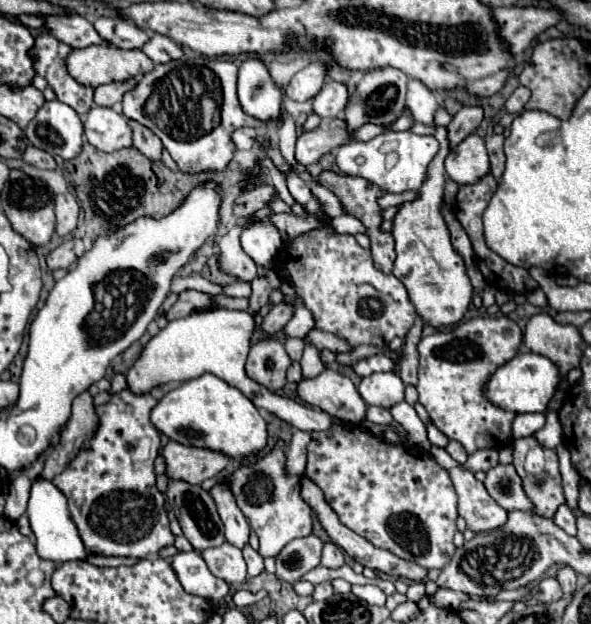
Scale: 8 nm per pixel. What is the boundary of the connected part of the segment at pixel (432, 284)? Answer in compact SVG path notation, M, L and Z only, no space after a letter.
M443 126L435 130L435 138L439 140L441 148L427 168L427 178L417 190L417 198L397 206L399 210L393 218L391 234L395 238L395 252L397 252L397 258L393 262L393 276L397 276L407 288L409 300L415 306L417 314L423 318L423 322L441 328L441 326L455 326L461 322L471 304L473 286L469 282L461 254L451 244L451 234L441 214L445 180L447 180L443 160L449 154L447 132Z

